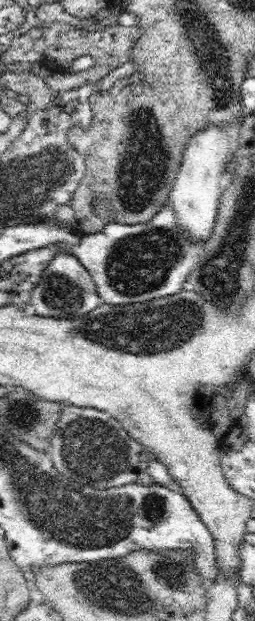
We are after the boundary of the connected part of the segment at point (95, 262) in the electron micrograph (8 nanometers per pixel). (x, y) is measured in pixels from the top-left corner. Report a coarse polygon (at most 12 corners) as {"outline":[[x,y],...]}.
{"outline":[[166,203],[109,222],[69,252],[102,303],[183,291],[203,260]]}

